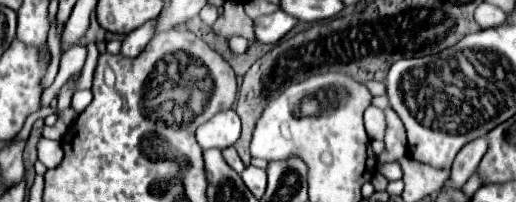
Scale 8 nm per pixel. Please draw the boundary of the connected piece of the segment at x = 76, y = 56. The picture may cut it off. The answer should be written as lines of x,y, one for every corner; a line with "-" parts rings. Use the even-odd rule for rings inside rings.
78,46
68,50
60,60
59,70
54,83
43,91
40,108
50,106
55,94
76,72
80,72
87,57
85,46

